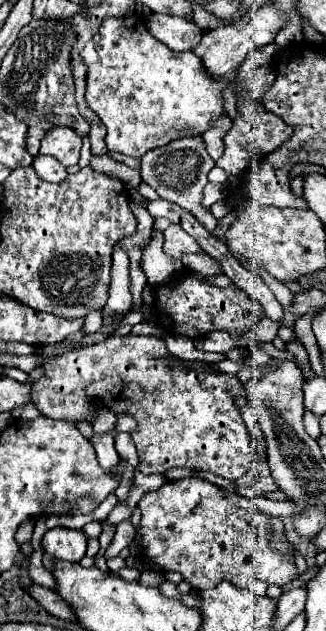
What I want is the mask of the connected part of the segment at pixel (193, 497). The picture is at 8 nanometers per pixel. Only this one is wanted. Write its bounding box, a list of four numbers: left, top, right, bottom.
[139,479,297,589]

